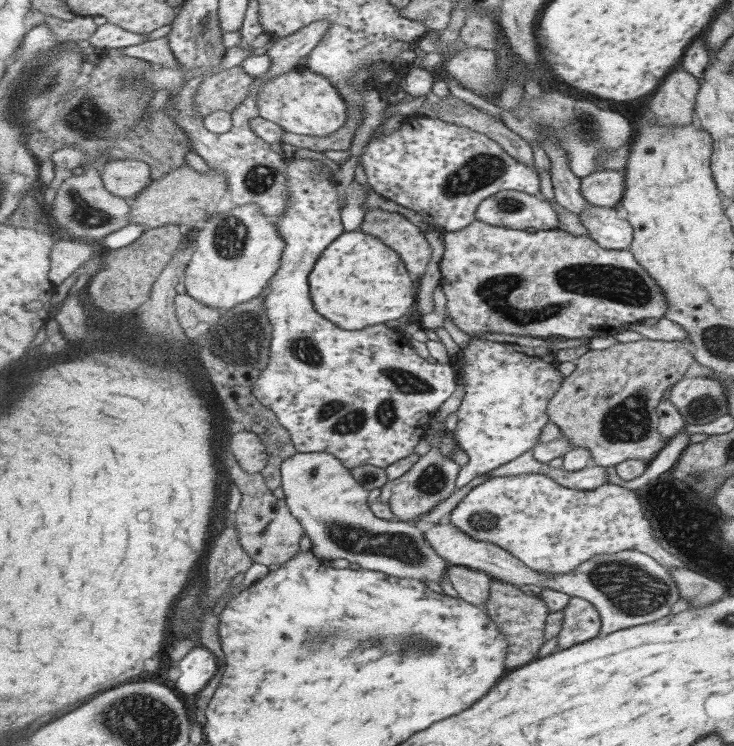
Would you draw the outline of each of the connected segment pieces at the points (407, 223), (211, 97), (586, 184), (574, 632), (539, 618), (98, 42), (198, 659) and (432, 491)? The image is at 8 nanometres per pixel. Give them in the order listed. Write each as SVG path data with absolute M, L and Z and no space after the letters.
M379 208L369 209L360 230L378 236L396 250L405 260L411 276L418 279L425 276L433 258L433 248L423 230L407 217Z
M240 65L208 76L194 95L197 112L203 118L213 111L232 113L247 98L253 80L255 77L245 74Z
M603 169L582 179L581 192L592 205L613 208L625 191L626 169Z
M572 597L562 611L563 624L557 635L559 651L600 637L601 614L589 600Z
M493 579L490 591L491 594L485 606L493 622L499 626L500 632L504 633L505 637L509 637L508 668L514 670L533 662L546 641L545 624L549 616L549 604L540 595L524 594L517 585L503 580Z
M113 23L98 26L97 32L89 40L97 51L105 52L110 49L129 48L147 42L147 34L137 34L121 28Z
M195 647L176 664L172 678L173 686L184 695L196 696L213 680L218 660L207 647Z
M439 446L438 450L439 452L433 450L427 456L421 456L421 460L409 472L393 481L388 480L387 484L382 487L379 500L391 506L391 510L399 518L399 521L417 521L455 492L459 470L462 466L459 466L453 459L443 456Z

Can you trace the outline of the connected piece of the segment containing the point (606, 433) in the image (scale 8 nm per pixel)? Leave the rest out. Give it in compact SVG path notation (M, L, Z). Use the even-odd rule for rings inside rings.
M642 338L629 343L617 342L606 350L588 351L577 360L576 369L549 403L550 421L562 429L574 447L585 447L593 453L595 466L614 466L627 460L654 461L668 445L669 438L661 435L658 407L669 388L674 388L696 362L694 348L687 341L651 340Z

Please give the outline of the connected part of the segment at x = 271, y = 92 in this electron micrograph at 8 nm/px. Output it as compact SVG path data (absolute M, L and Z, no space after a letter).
M297 66L269 79L257 93L261 117L283 126L295 134L327 136L347 124L347 105L329 78L309 68Z

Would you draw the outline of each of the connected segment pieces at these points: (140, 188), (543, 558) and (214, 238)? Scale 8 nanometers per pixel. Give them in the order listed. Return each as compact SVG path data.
M110 160L102 168L104 185L117 196L132 200L152 184L151 165L141 160Z
M542 472L493 477L472 489L451 513L448 521L473 536L475 540L497 544L535 571L547 572L549 575L576 570L581 563L587 563L596 554L613 554L628 550L641 550L664 567L685 568L675 556L675 552L669 553L666 547L661 546L656 532L653 531L652 521L644 511L639 492L618 484L607 483L600 488L583 491L566 488L560 481Z
M259 204L236 206L227 212L216 214L199 227L195 243L189 250L189 264L185 268L184 286L189 296L199 300L205 306L219 308L220 311L232 310L239 304L248 303L263 294L269 287L272 278L280 270L284 262L284 252L287 242L277 232L277 218L265 216Z

